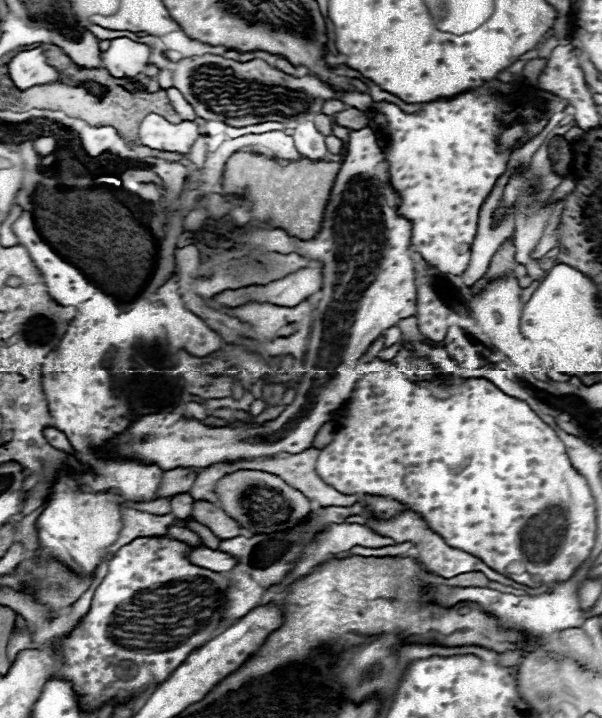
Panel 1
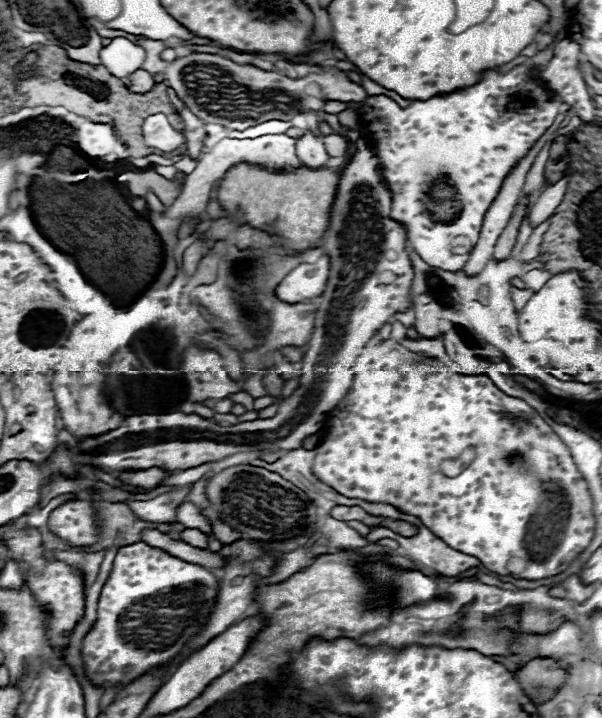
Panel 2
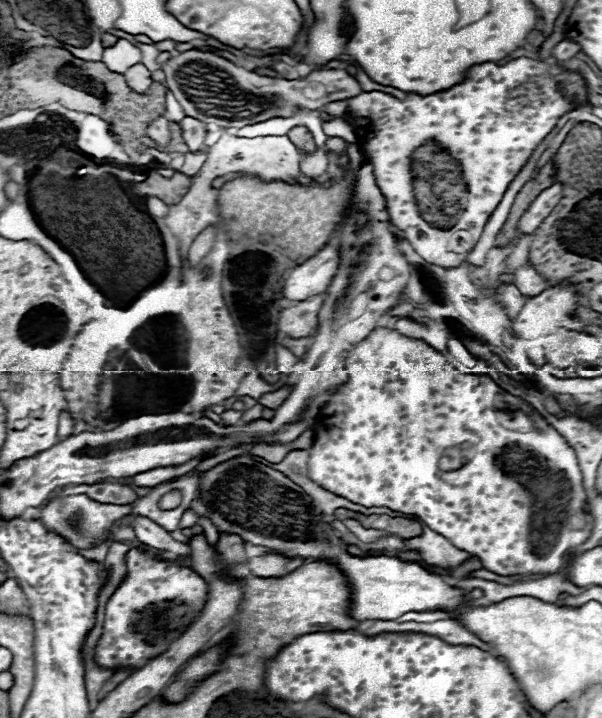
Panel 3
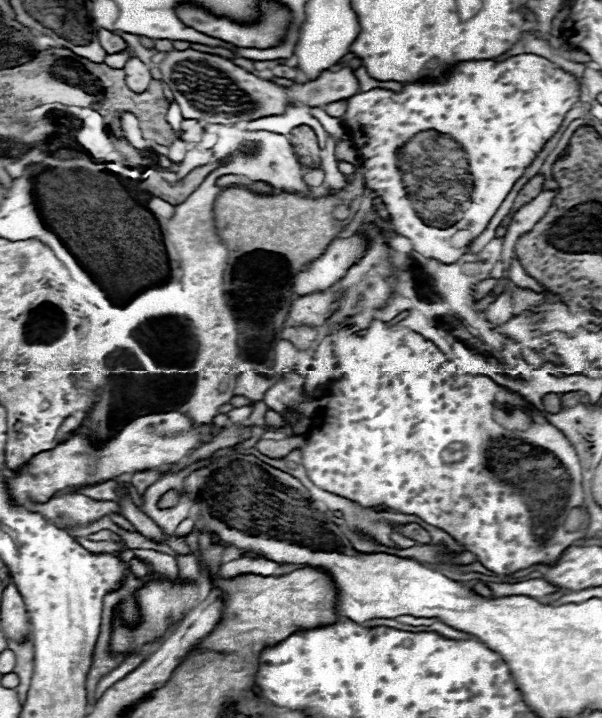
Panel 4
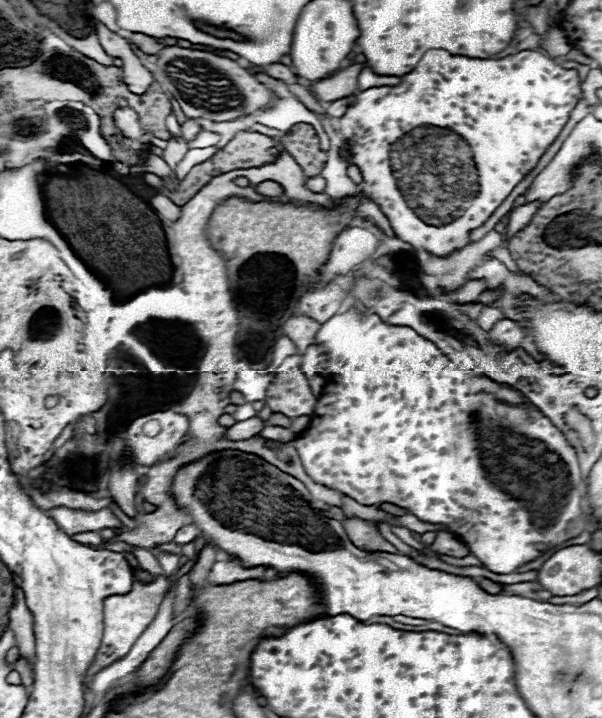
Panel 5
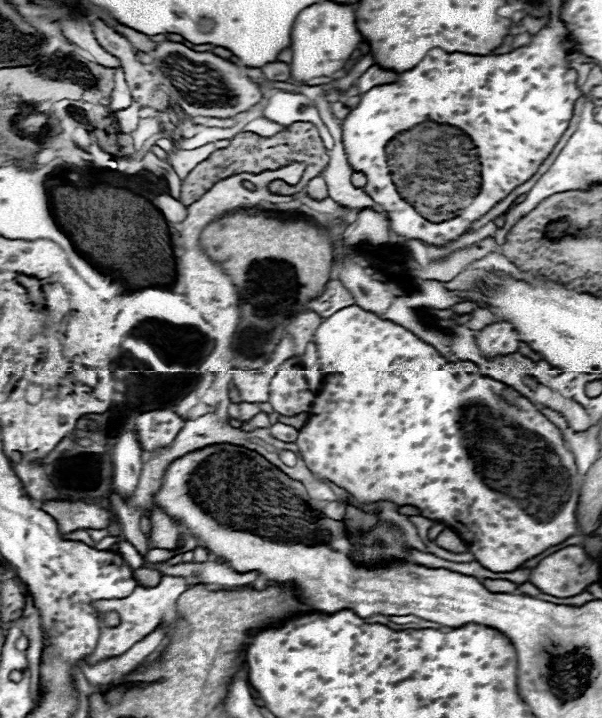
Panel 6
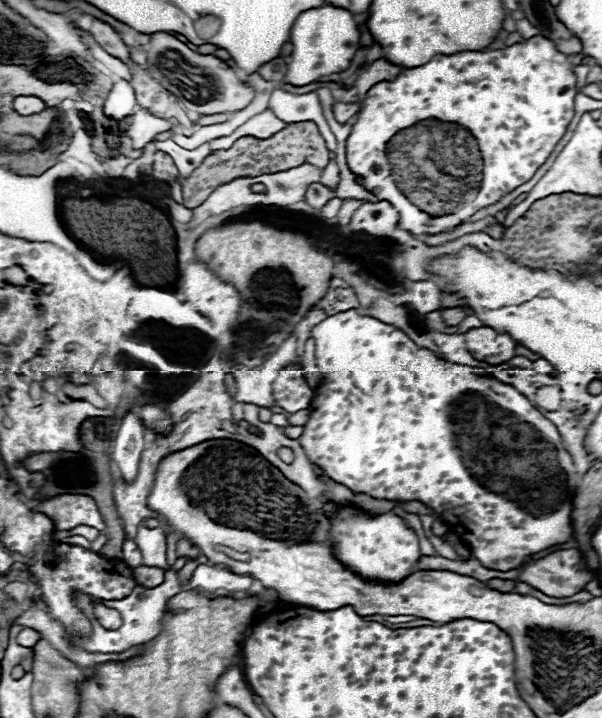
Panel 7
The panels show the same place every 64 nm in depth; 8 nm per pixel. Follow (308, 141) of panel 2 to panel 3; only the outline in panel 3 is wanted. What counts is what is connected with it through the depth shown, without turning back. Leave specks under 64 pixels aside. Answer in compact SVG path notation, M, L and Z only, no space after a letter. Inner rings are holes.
M316 148L316 152L312 154L302 152L300 170L302 174L306 174L306 178L320 178L326 172L326 166L328 166L328 158L324 148Z

